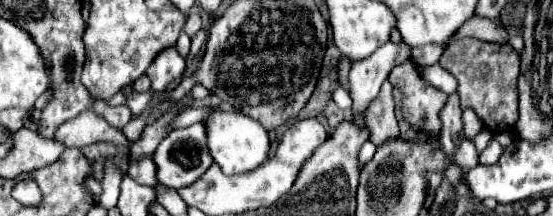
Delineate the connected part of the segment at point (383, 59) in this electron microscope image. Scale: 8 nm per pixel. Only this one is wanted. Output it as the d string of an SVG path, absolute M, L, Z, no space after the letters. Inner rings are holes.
M387 43L385 47L379 47L369 59L359 59L357 63L351 65L349 71L349 95L353 99L353 115L351 121L359 127L365 129L365 111L373 99L379 95L379 87L387 79L393 67L411 61L409 47L407 45L395 45Z

